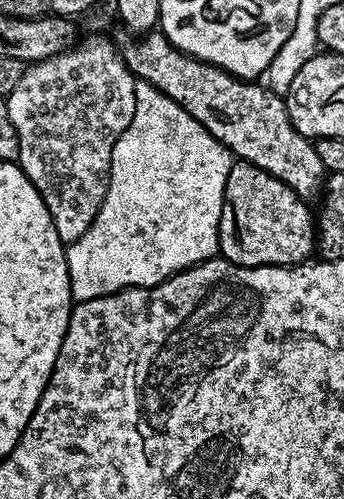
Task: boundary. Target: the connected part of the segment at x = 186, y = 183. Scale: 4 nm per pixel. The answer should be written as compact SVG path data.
M142 80L136 82L136 102L134 103L134 119L130 119L130 127L122 131L122 135L116 141L116 146L112 152L112 170L108 176L108 190L102 199L102 207L90 223L86 235L82 235L78 240L71 242L67 246L68 254L68 282L72 292L73 302L89 301L95 297L101 297L107 293L117 293L119 289L135 289L137 287L151 287L161 285L168 277L173 277L176 273L181 273L184 269L189 269L192 265L198 265L201 261L209 261L217 256L220 251L220 216L222 215L222 203L224 202L224 192L226 191L226 179L230 175L234 158L229 153L225 145L221 145L174 99L170 99L162 91L158 91L150 83Z

